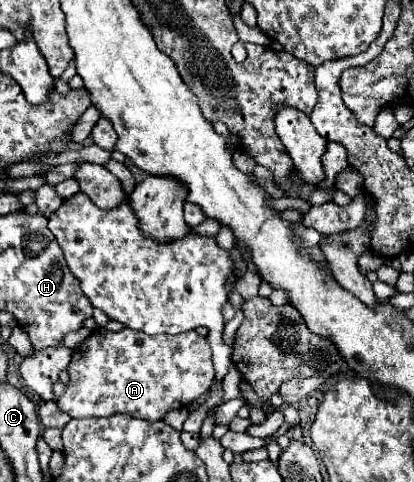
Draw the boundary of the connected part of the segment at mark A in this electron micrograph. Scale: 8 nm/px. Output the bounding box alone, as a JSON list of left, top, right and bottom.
[57,329,215,421]

